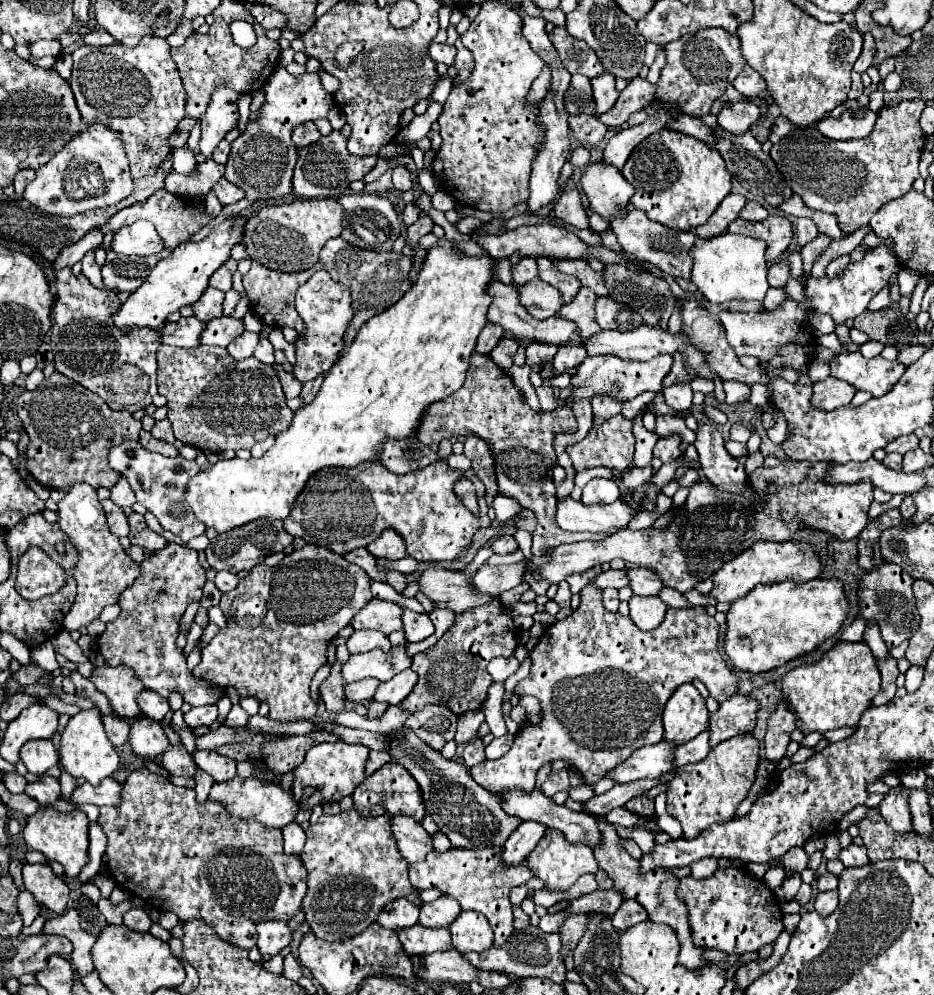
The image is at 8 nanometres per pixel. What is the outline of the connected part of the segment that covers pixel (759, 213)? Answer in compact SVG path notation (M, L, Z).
M746 202L746 206L742 208L740 216L746 218L746 220L756 222L756 220L766 220L766 218L768 218L768 212L766 212L766 208L760 206L758 202Z

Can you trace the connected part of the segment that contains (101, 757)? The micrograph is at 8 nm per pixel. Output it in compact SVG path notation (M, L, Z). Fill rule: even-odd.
M96 708L80 710L76 716L70 718L70 722L66 724L62 732L62 744L60 744L58 754L60 754L60 762L74 778L86 778L92 786L98 786L104 778L112 776L120 766L120 758L106 736L102 714Z

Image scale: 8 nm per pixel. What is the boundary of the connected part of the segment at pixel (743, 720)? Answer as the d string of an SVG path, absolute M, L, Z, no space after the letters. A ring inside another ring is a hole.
M736 694L726 700L724 704L720 704L718 712L710 714L710 746L716 746L722 740L728 740L738 734L751 733L754 729L754 722L756 722L756 710L758 710L758 702L750 696Z

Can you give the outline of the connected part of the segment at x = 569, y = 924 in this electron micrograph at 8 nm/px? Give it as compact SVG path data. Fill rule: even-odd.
M584 912L584 914L578 914L578 916L570 916L570 918L564 922L562 932L560 932L560 936L562 936L562 948L560 948L562 958L574 954L580 938L584 936L584 932L586 932L586 928L588 928L588 920L590 920L590 914Z

